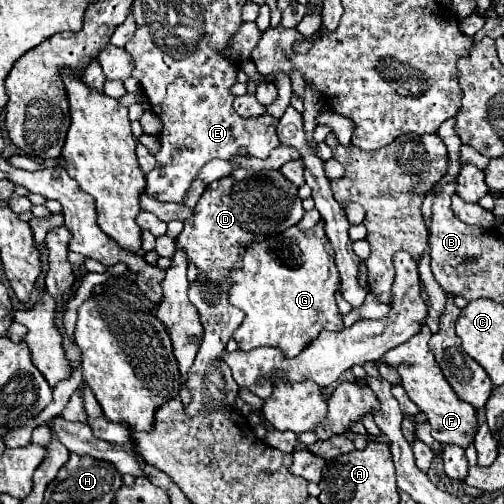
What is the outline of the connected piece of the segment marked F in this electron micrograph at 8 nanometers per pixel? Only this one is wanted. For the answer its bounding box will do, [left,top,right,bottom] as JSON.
[383,325,477,447]

